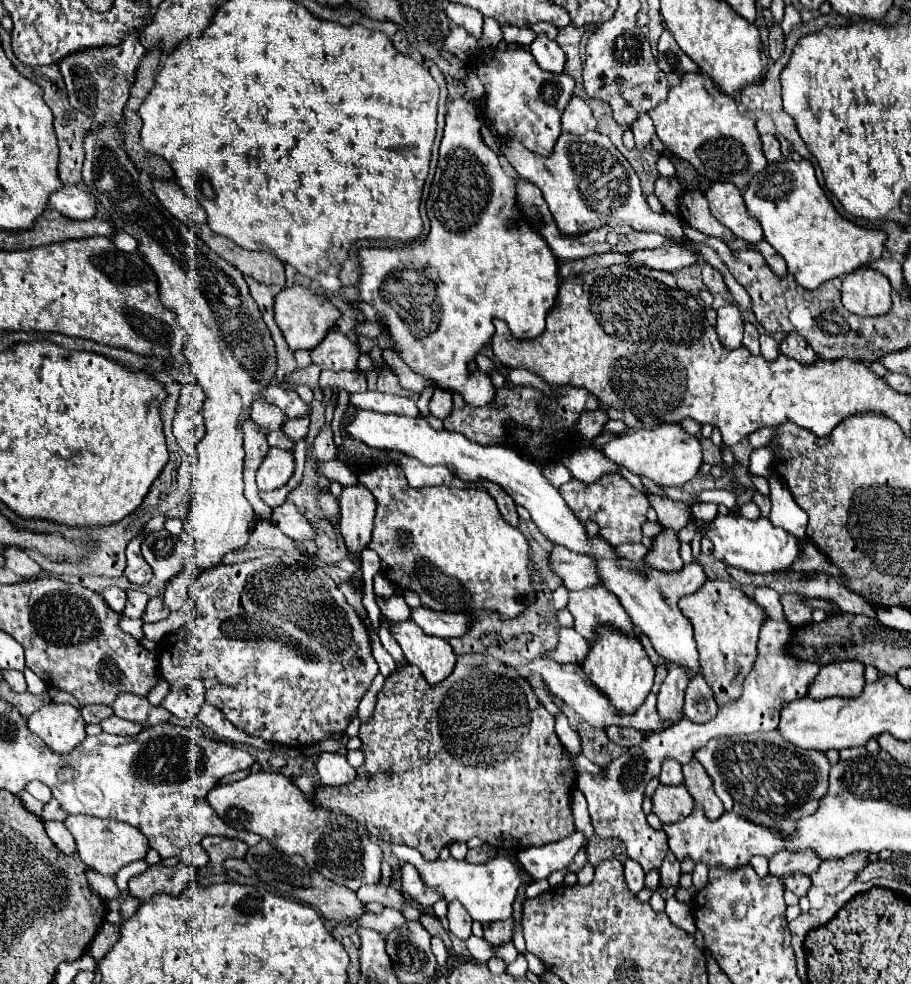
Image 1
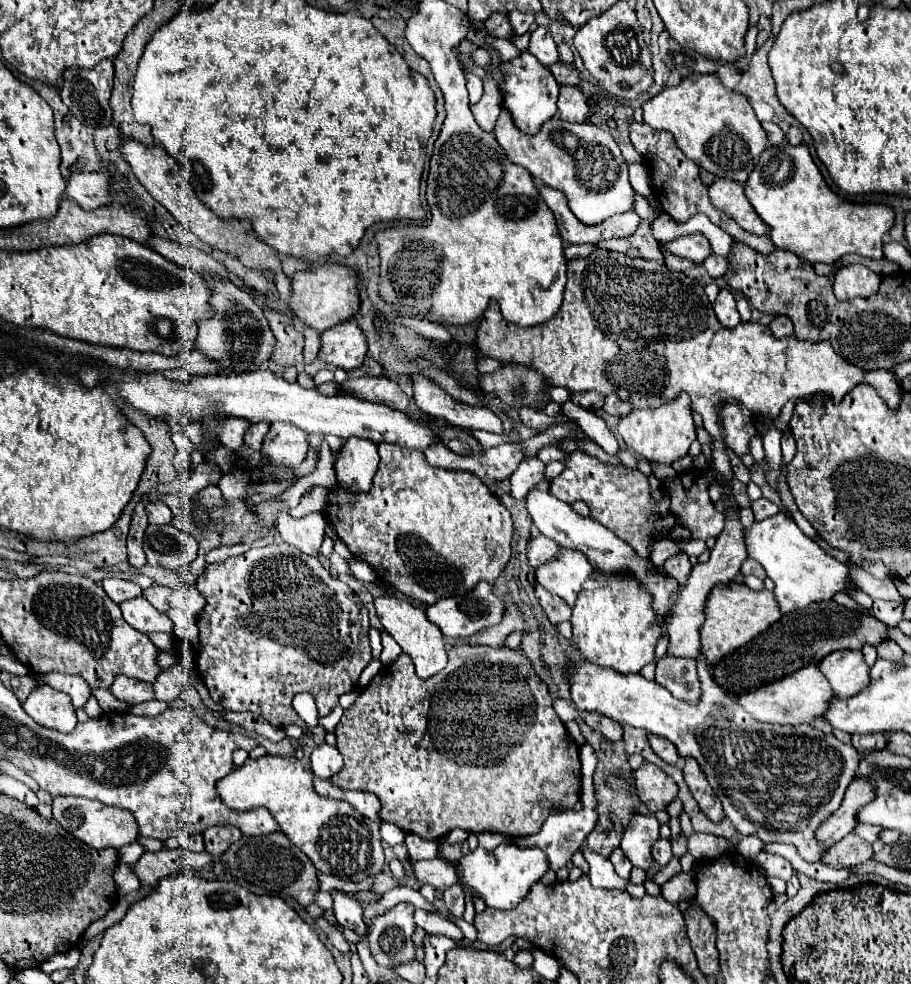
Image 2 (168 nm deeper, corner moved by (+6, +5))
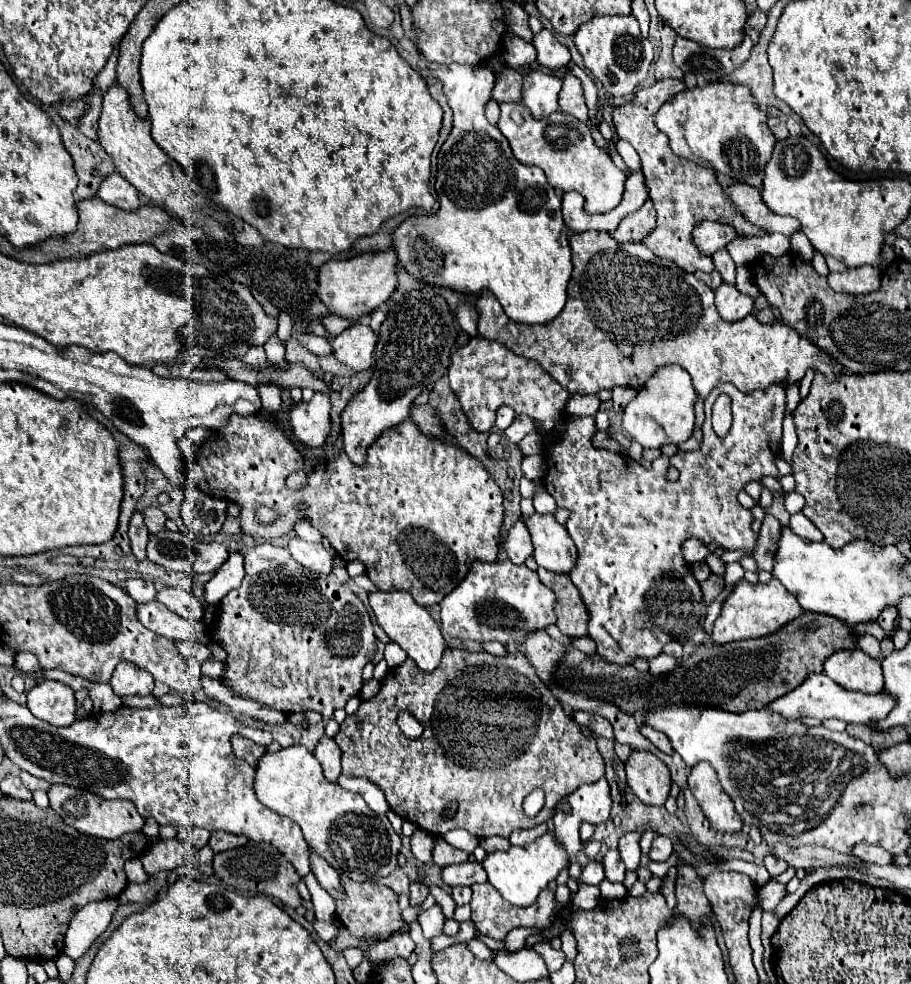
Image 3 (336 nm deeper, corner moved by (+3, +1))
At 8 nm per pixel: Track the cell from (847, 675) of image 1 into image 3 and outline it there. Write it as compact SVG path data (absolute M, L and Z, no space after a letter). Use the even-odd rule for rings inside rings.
M860 648L840 650L824 662L824 674L846 690L876 694L884 688L882 666L878 658L870 658Z

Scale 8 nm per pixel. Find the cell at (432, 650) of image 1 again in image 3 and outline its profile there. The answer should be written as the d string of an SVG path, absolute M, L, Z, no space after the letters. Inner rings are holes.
M376 590L376 592L370 592L368 598L370 598L370 606L374 610L376 622L390 636L390 640L396 642L398 646L402 646L406 650L406 654L420 666L420 670L424 670L424 672L436 670L446 646L444 646L442 632L440 632L438 624L434 622L434 618L428 614L428 610L418 606L406 592Z

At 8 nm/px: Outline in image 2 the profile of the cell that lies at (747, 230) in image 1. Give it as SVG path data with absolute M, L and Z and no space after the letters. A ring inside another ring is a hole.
M717 178L709 186L709 198L717 210L731 216L743 230L751 234L759 234L759 236L769 234L767 226L761 222L761 218L757 218L757 212L745 198L743 186L737 184L735 180Z

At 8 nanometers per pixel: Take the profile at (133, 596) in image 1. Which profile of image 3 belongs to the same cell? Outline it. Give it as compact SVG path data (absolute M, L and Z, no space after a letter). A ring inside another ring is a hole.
M160 602L140 604L138 616L140 616L140 622L148 630L152 630L164 638L170 638L170 640L192 640L192 642L202 642L202 644L210 644L210 640L212 640L204 622L186 620L186 618L178 616L176 612L168 610Z

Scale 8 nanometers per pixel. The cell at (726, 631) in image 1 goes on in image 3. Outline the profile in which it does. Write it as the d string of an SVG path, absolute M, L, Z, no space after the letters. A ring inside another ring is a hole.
M772 578L768 584L750 584L746 580L740 580L734 588L734 592L726 598L722 604L722 612L716 618L712 638L714 642L734 642L744 638L758 638L772 634L780 630L790 620L798 618L804 610L800 608L798 600L776 580Z

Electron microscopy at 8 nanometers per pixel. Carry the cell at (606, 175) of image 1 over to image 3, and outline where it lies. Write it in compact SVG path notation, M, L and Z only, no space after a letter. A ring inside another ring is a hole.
M500 104L502 114L498 120L498 130L510 142L514 156L530 166L544 170L548 182L558 190L576 190L586 198L586 210L594 214L608 212L618 206L624 192L624 172L616 168L612 158L598 150L592 142L590 128L586 122L580 122L564 112L554 112L548 118L534 120L530 110L516 104Z

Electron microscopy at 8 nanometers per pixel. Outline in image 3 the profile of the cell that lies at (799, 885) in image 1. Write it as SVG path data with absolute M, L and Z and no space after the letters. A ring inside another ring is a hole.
M768 854L768 856L764 858L764 866L766 866L766 870L770 872L770 876L772 876L772 878L776 878L778 874L782 874L782 872L788 868L788 864L786 864L784 860L776 858L774 854Z

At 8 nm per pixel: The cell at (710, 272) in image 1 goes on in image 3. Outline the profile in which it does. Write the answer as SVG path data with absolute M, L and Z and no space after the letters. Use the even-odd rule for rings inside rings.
M718 250L716 254L712 254L712 260L714 260L714 266L716 266L716 270L720 272L722 280L734 284L734 280L736 280L736 264L734 264L734 260L730 258L728 250Z

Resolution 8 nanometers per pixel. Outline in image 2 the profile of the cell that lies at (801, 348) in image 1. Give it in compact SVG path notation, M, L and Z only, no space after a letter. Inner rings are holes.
M779 316L779 318L775 318L769 324L769 330L773 332L775 338L779 338L779 336L791 336L793 334L793 322L789 318L785 318L785 316Z

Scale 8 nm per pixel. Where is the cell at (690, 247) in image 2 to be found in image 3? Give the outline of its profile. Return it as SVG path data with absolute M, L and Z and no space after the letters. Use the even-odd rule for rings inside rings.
M712 220L700 222L694 230L696 248L708 256L720 248L726 248L726 244L736 238L738 238L738 232L732 226L722 224L722 222L712 222Z

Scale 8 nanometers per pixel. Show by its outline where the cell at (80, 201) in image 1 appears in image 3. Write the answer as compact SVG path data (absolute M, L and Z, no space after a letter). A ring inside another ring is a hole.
M110 174L108 180L102 182L100 190L96 192L98 198L102 198L104 202L112 204L112 206L118 206L122 210L136 210L142 206L140 202L140 192L120 174Z

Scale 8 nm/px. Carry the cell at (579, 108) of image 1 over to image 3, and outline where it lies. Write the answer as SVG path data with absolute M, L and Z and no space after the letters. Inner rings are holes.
M566 72L562 80L562 90L560 90L560 110L578 118L578 120L588 120L588 108L584 102L584 92L580 80L572 74Z

